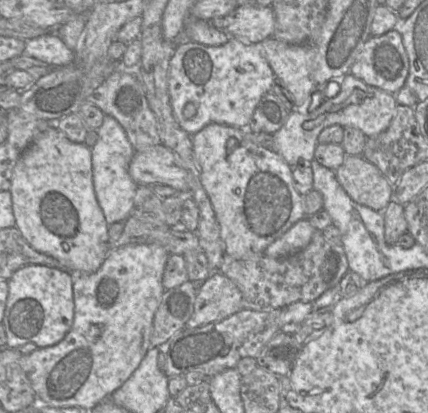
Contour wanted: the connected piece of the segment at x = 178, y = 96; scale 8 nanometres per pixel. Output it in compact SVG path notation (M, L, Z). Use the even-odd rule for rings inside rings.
M230 37L221 46L206 46L190 40L177 42L174 54L169 63L168 88L173 116L180 127L190 136L211 123L247 129L253 113L261 98L271 91L275 74L258 45L243 43ZM188 102L197 106L197 113L192 119L185 119L183 108Z

